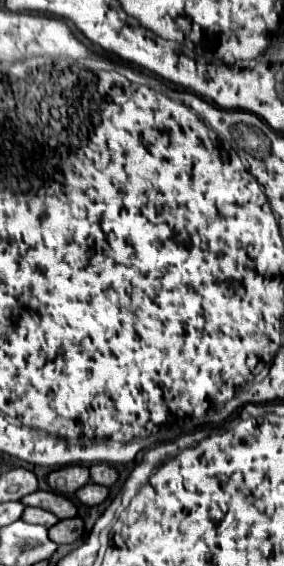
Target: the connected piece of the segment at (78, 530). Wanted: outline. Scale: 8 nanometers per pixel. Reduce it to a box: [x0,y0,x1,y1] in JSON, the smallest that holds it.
[50,516,84,544]

